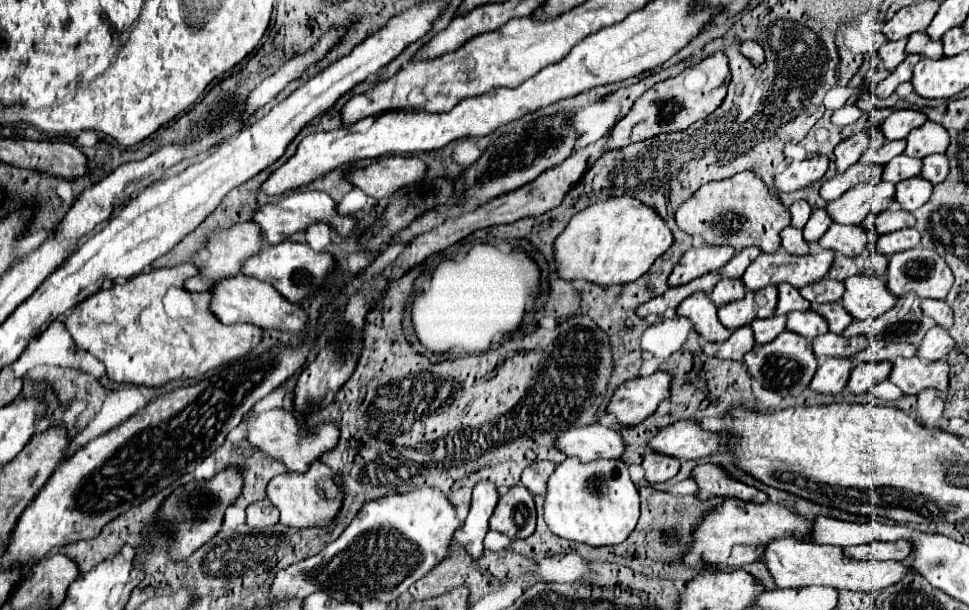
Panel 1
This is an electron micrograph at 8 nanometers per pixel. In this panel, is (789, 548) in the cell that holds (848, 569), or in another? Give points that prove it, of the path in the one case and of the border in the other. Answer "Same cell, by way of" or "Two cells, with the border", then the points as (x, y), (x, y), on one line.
Same cell, by way of (816, 568)

